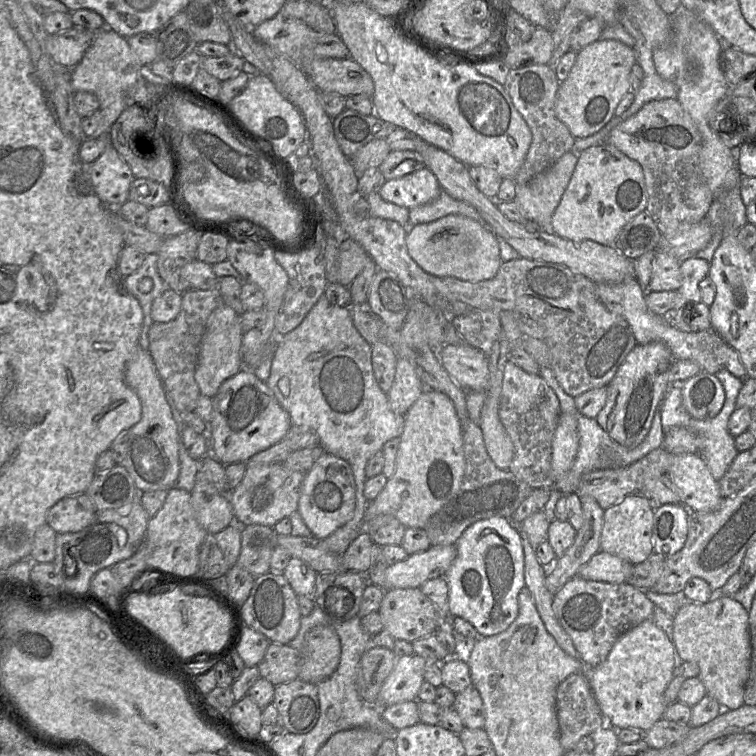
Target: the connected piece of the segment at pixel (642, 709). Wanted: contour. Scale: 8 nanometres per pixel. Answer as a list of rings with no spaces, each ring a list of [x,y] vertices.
[[[653,618],[622,634],[614,643],[607,658],[597,667],[587,669],[591,689],[608,725],[614,729],[634,729],[648,731],[661,718],[668,706],[665,690],[674,677],[674,668],[681,663],[675,646],[667,634],[655,623]]]

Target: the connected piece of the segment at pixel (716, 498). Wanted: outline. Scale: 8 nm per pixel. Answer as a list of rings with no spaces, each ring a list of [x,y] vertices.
[[[698,454],[673,455],[668,476],[679,493],[681,503],[690,512],[713,511],[724,499],[719,482],[713,478],[706,463]]]

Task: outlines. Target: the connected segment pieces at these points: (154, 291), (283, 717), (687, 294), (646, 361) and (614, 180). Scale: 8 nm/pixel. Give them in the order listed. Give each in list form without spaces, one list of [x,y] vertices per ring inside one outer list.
[[[156,253],[146,254],[145,260],[134,273],[124,277],[125,287],[139,302],[143,314],[139,347],[149,351],[149,329],[154,323],[151,318],[153,301],[167,288],[157,270]]]
[[[300,679],[275,686],[272,704],[279,714],[279,722],[290,733],[306,734],[319,717],[317,684]]]
[[[699,257],[687,258],[680,263],[680,287],[674,309],[683,308],[687,303],[701,301],[700,281],[708,275],[710,263]]]
[[[661,342],[636,344],[619,366],[607,386],[605,406],[596,417],[597,423],[619,445],[637,447],[647,436],[657,408],[669,391],[668,370],[674,359],[669,348]]]
[[[604,143],[602,145],[597,145],[597,146],[591,146],[578,153],[575,169],[567,185],[567,188],[565,189],[561,197],[559,205],[557,206],[557,208],[555,209],[552,215],[549,229],[554,234],[569,239],[571,241],[592,240],[602,245],[613,245],[621,229],[637,214],[645,211],[646,205],[647,205],[647,190],[645,186],[644,174],[641,165],[637,161],[630,159],[627,155],[625,155],[623,152],[621,152],[615,146],[609,143]]]

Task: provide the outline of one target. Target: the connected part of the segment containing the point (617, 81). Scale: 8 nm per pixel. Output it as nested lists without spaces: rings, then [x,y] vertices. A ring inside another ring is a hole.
[[[598,39],[577,52],[567,78],[559,82],[555,114],[572,136],[584,138],[602,129],[614,116],[623,96],[630,91],[630,73],[636,63],[632,47],[617,40]]]

